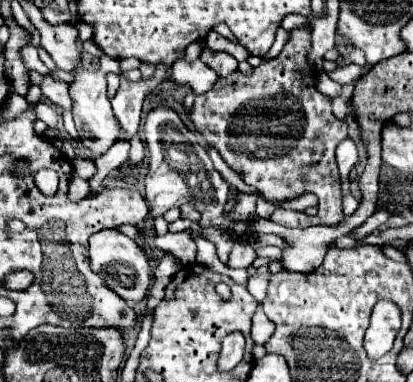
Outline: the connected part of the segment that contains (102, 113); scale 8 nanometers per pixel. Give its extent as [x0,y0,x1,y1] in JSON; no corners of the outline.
[69,67,119,157]

